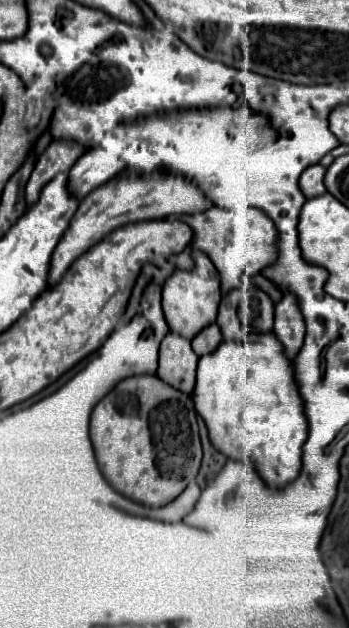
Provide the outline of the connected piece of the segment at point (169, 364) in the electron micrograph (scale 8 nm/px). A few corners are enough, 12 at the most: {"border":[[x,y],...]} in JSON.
{"border":[[168,333],[156,375],[192,393],[198,357],[190,341]]}

